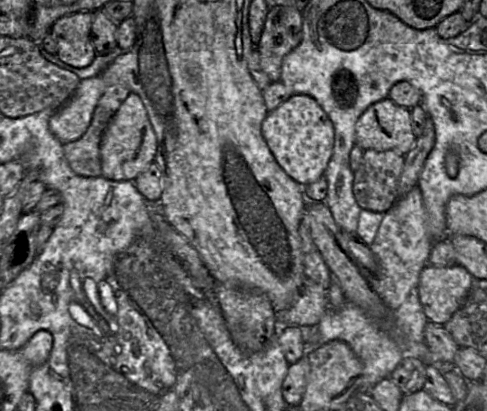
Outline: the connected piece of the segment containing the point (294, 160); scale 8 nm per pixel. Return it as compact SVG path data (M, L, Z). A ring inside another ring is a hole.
M293 94L267 114L261 133L277 163L298 184L306 186L324 175L333 151L334 127L314 98Z

